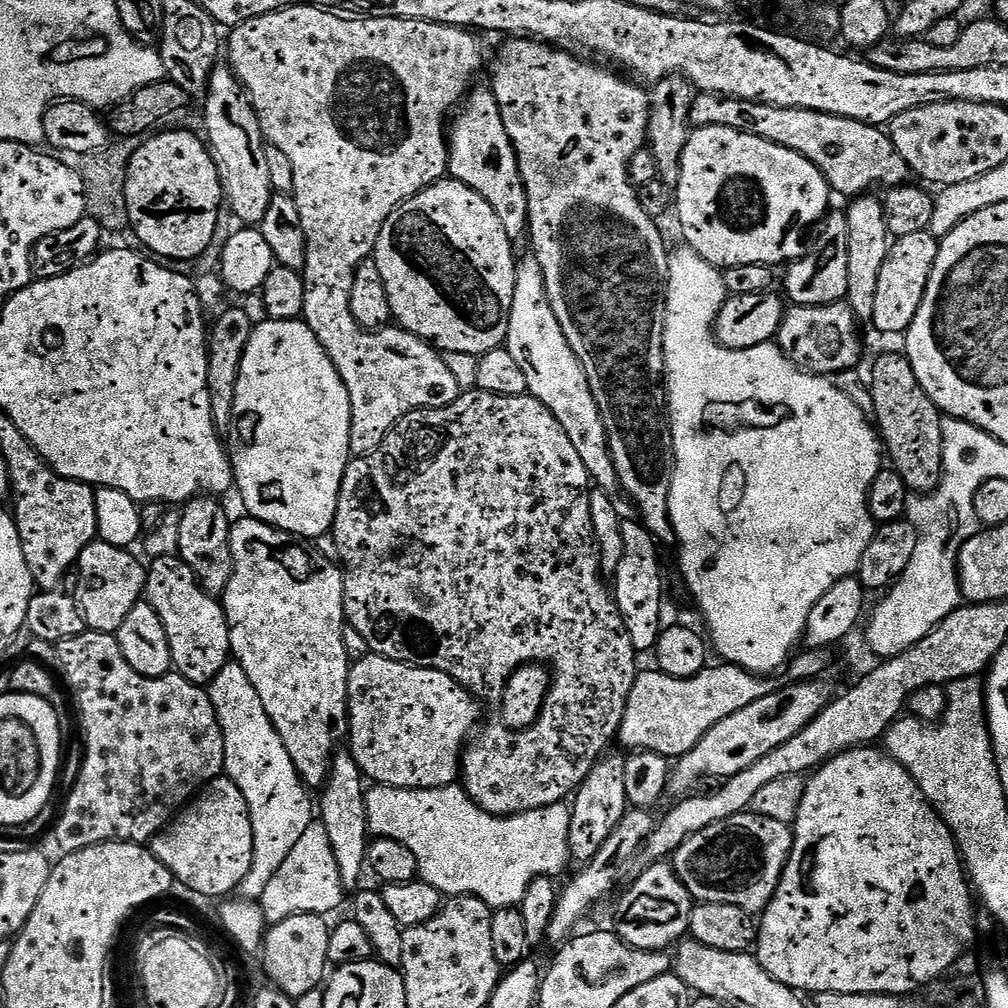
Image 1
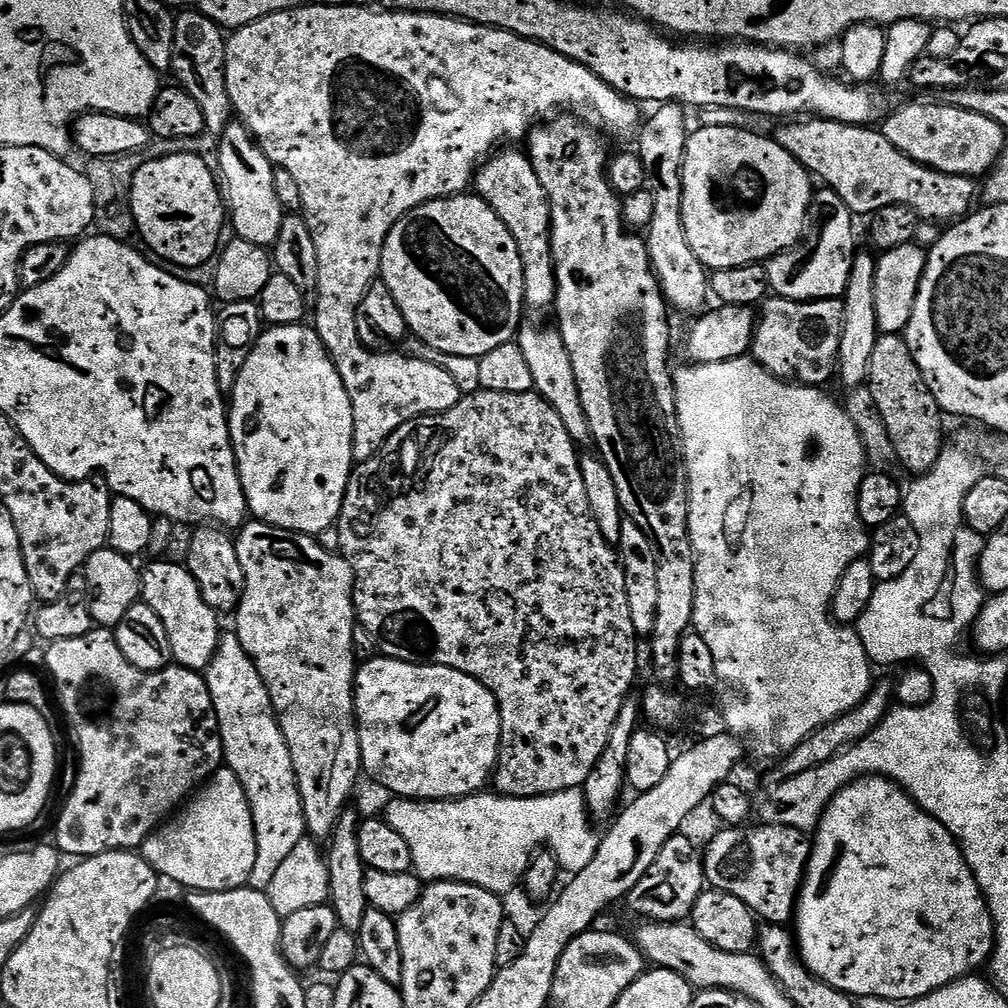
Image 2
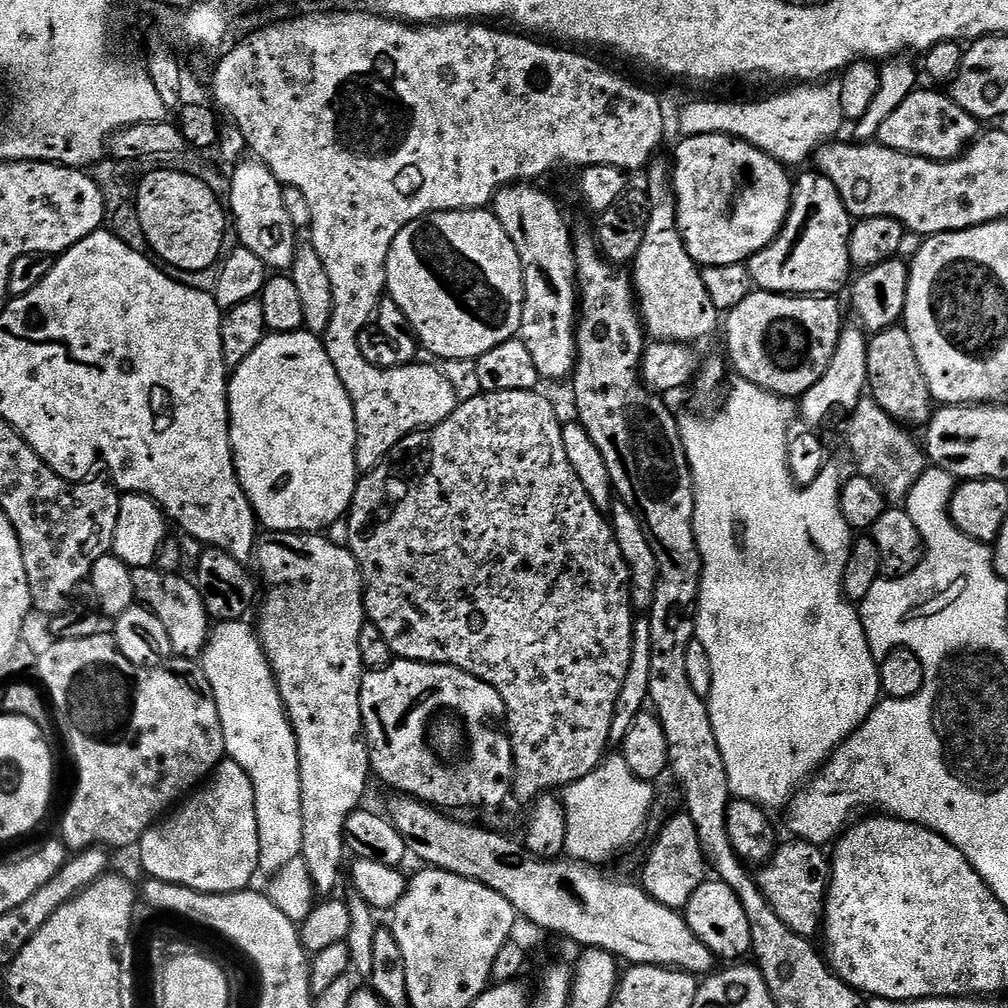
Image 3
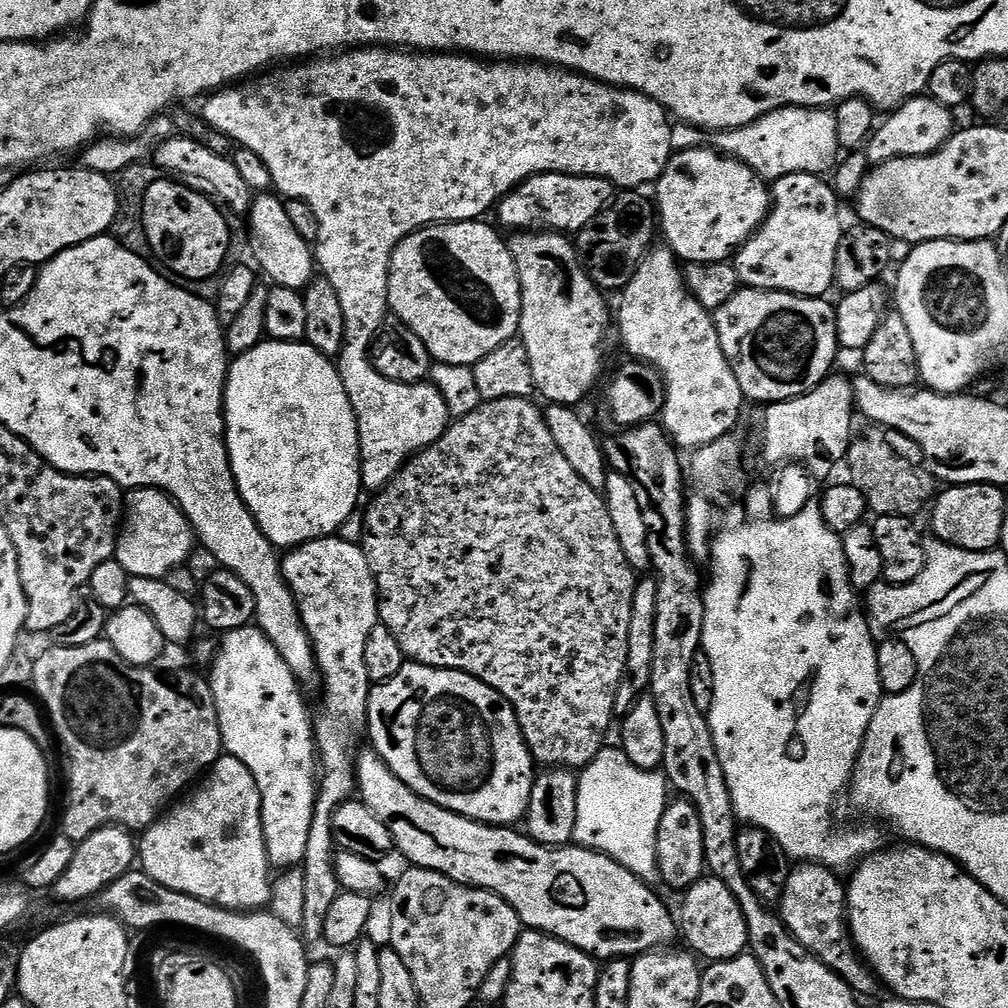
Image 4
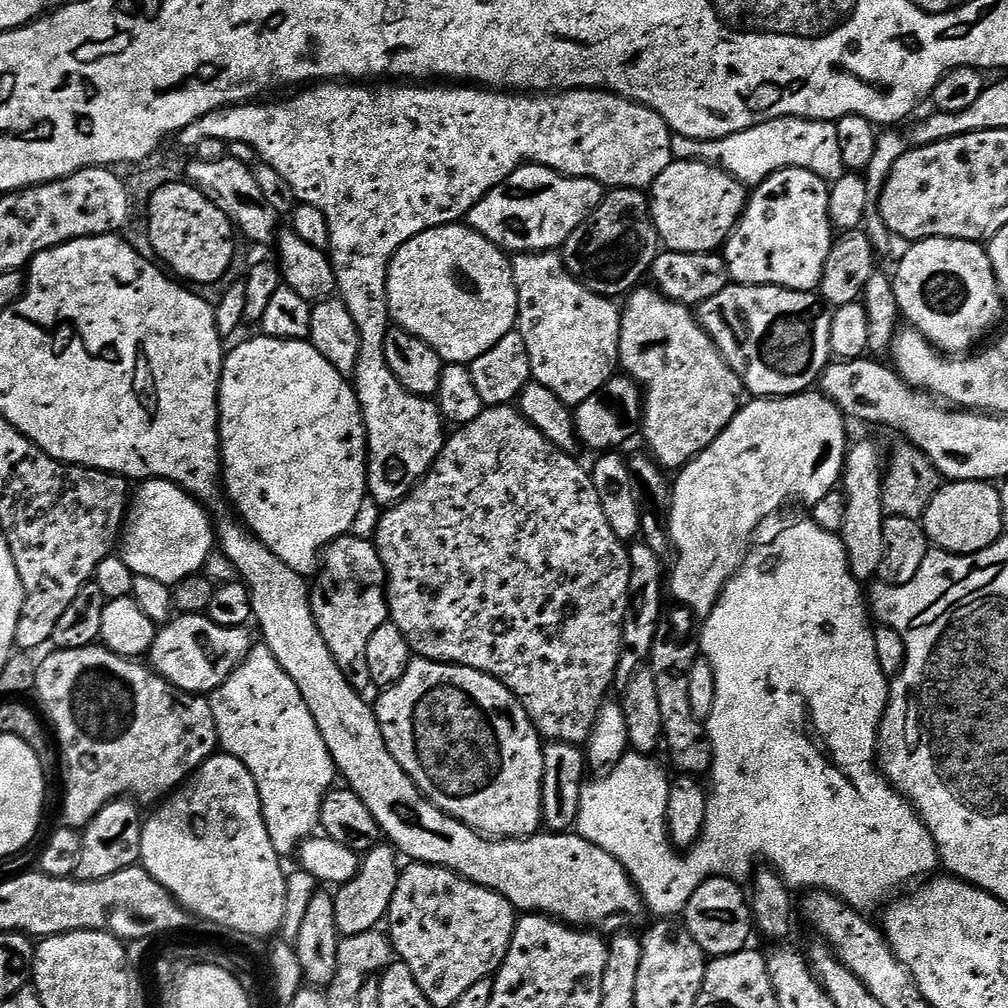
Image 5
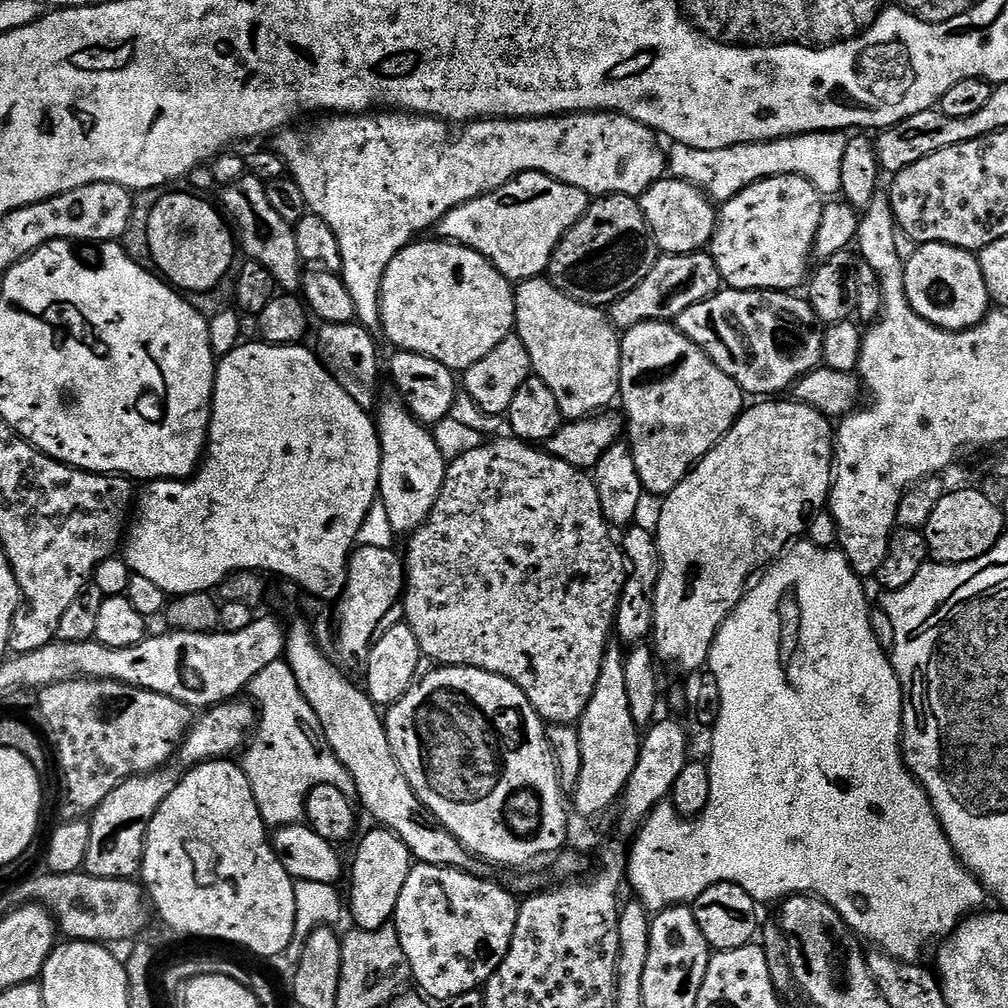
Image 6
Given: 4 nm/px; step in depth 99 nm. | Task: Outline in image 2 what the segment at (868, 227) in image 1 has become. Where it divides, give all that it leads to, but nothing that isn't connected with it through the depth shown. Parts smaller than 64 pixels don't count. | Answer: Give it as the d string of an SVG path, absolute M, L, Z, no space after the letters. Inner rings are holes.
M861 251L854 258L850 266L850 282L846 282L846 290L842 297L844 317L842 318L838 380L840 376L841 382L848 390L859 388L867 381L870 354L874 354L876 338L881 335L878 314L874 314L874 278L876 277L877 257L871 251L868 252Z

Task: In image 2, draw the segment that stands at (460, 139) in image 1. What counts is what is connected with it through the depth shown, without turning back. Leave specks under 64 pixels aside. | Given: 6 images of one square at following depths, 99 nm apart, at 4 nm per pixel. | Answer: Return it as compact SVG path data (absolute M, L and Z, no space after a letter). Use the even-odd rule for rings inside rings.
M508 146L488 157L477 167L474 173L474 192L486 201L502 218L506 230L518 242L518 254L522 258L522 274L524 275L524 303L529 309L551 309L556 302L556 275L552 261L552 215L546 198L546 190L542 190L542 182L538 182L538 174L534 174L534 166L523 151L516 146Z

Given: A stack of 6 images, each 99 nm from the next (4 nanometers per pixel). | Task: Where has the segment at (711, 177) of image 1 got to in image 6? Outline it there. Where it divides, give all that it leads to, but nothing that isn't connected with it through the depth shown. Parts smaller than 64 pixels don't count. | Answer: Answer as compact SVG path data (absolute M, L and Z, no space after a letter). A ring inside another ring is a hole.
M662 178L651 184L638 199L648 228L656 240L656 247L661 253L670 256L690 254L707 249L711 245L712 235L716 232L718 212L713 201L690 182Z

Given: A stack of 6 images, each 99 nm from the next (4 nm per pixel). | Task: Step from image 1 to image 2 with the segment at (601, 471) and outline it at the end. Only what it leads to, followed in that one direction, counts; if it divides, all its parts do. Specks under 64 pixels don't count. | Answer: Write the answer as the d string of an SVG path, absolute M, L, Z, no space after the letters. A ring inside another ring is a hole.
M524 322L520 326L518 343L522 354L526 358L526 363L530 365L530 374L534 378L532 386L536 395L541 396L549 404L554 410L554 414L558 414L558 418L562 418L562 426L566 426L566 434L570 434L570 438L576 445L591 445L593 439L590 422L586 418L586 410L582 410L582 394L578 394L578 382L574 378L574 366L570 366L570 354L562 342L559 331L555 327L543 328L540 324L528 324L528 322Z

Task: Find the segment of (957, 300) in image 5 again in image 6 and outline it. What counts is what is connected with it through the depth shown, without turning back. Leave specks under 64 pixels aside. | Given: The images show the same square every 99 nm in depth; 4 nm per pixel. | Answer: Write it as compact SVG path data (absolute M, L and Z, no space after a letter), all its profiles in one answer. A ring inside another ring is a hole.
M921 244L904 265L904 289L917 316L949 332L962 332L980 323L990 311L979 259L949 244Z

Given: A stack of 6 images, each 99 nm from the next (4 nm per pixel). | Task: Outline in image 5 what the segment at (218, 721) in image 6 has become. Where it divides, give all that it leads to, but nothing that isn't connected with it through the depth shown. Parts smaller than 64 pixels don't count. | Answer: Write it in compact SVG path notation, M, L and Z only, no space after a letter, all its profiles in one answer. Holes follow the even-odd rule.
M121 798L108 804L88 823L80 838L80 861L74 873L75 879L110 878L110 874L118 874L118 870L131 868L139 861L144 829L144 820L139 810L141 811L131 799Z

